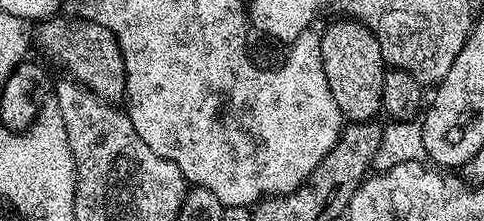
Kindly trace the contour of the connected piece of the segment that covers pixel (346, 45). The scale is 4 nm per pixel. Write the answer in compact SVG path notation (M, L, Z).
M335 18L327 29L322 29L319 41L321 42L321 62L325 66L325 78L329 78L329 90L333 90L333 98L341 110L344 121L358 122L360 120L375 120L383 112L381 86L385 61L381 54L381 42L361 22L350 18Z

